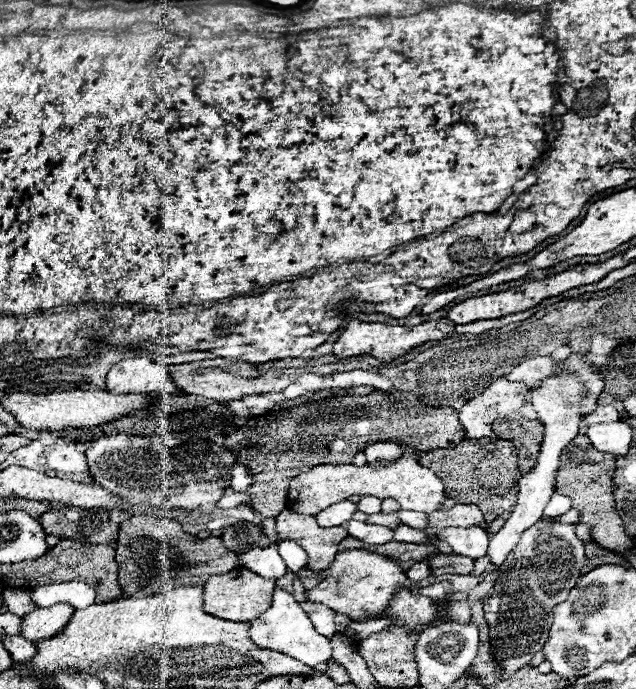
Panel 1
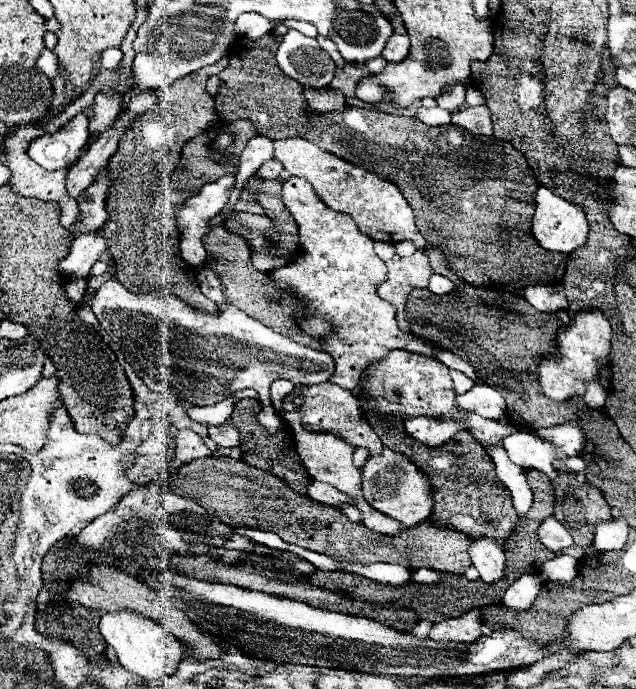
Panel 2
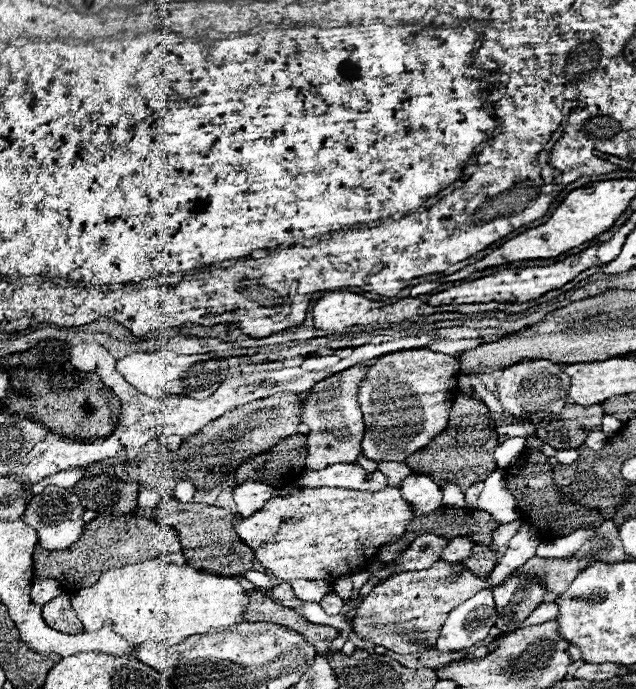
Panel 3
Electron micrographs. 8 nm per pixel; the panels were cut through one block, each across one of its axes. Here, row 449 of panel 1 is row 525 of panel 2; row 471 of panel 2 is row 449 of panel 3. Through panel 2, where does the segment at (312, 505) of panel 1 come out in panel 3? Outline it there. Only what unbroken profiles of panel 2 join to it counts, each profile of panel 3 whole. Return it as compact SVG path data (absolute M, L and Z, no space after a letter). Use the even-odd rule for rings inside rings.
M414 348L380 356L358 390L366 422L362 452L376 462L404 462L408 454L422 450L448 424L448 410L458 394L456 376L458 362L448 354Z

